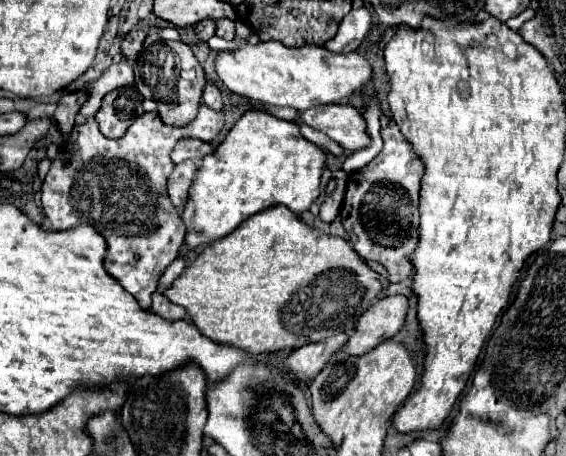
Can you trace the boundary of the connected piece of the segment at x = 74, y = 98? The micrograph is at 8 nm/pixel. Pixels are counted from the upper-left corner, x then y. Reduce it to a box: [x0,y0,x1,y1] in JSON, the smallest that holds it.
[55,90,89,136]

